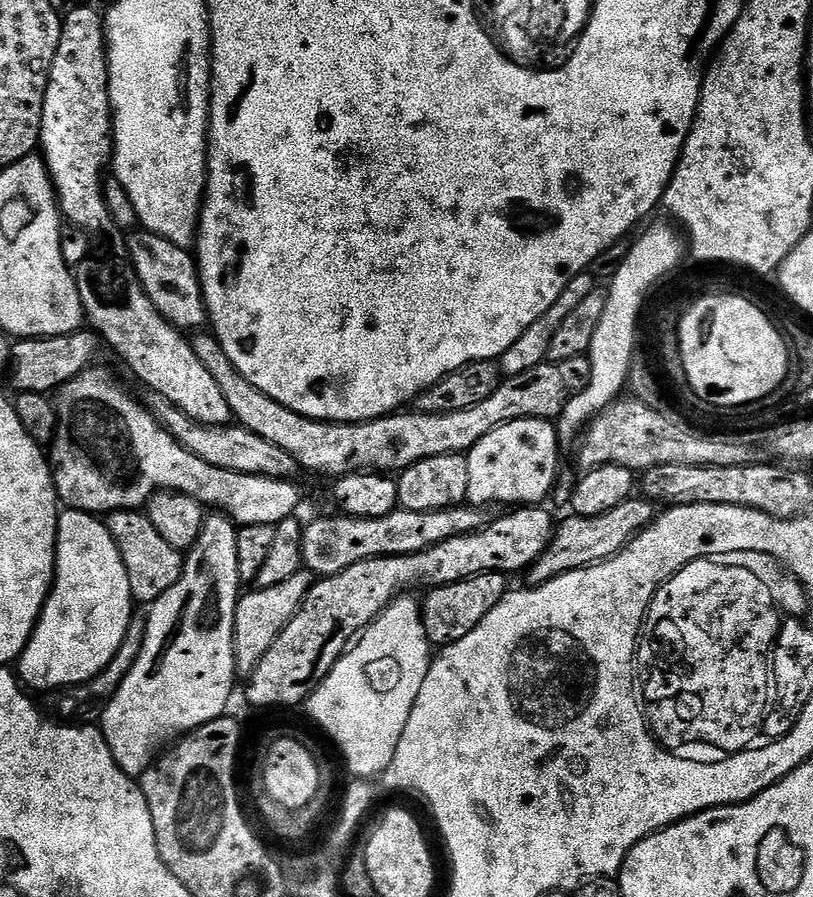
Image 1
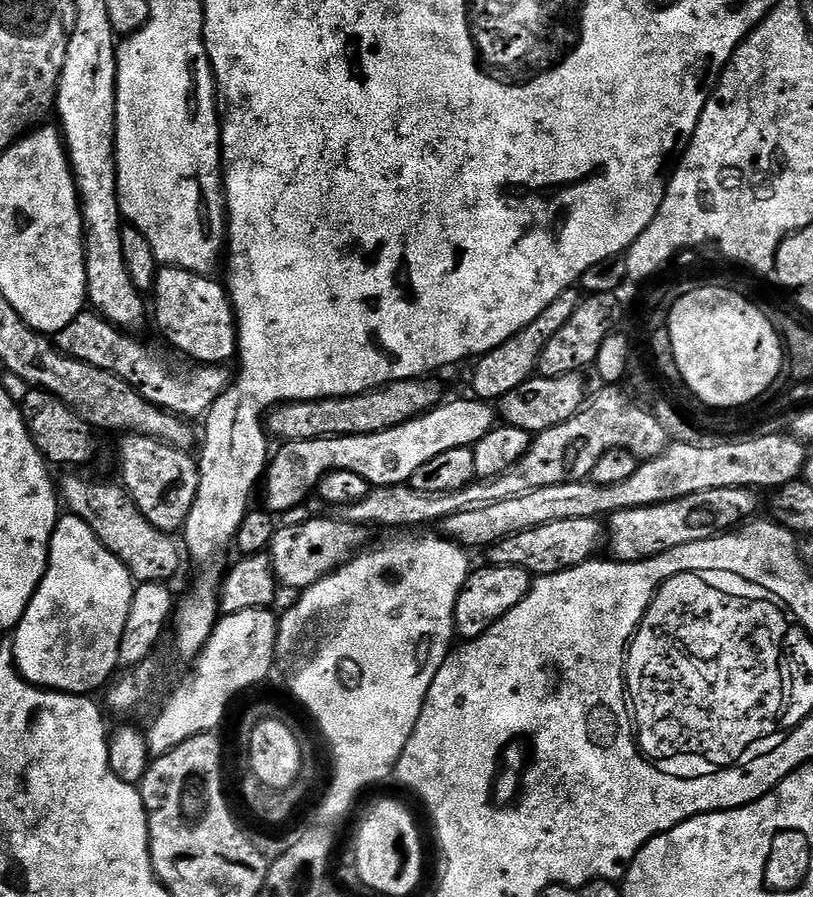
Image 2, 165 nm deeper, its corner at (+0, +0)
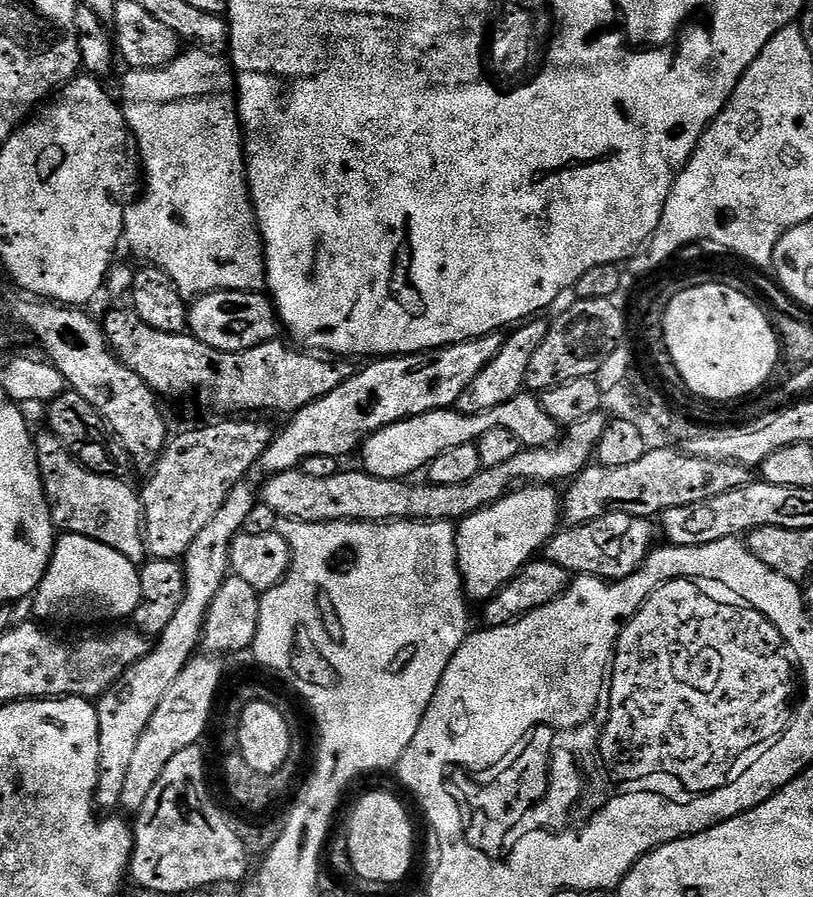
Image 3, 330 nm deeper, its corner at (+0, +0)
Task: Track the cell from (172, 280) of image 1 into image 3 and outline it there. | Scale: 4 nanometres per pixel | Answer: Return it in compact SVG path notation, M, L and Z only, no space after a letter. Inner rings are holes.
M263 291L207 292L191 301L187 331L198 342L223 352L250 350L259 344L277 339L282 325L275 304Z

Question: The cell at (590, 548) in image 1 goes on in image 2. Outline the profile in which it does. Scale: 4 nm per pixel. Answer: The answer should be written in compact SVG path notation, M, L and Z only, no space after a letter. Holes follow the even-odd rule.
M715 488L698 490L661 504L618 510L606 520L606 544L608 540L608 548L612 551L609 553L625 564L657 556L688 540L705 540L721 530L731 529L737 522L755 517L756 496L750 488Z

